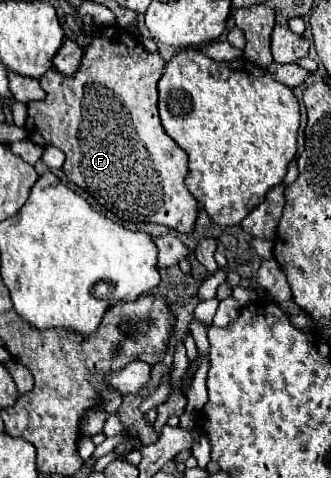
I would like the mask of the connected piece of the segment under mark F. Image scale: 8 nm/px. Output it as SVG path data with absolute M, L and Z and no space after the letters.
M102 27L102 29L96 29L96 33L92 35L92 43L90 47L84 49L84 57L82 57L82 65L80 69L66 77L66 75L60 74L55 69L51 68L48 73L44 73L40 77L40 87L46 91L46 99L42 101L32 101L28 105L28 119L26 119L26 137L30 141L34 141L36 145L40 147L46 147L46 145L54 145L58 149L62 149L62 153L66 155L66 161L62 165L62 171L66 173L68 181L78 185L80 189L88 191L102 207L106 207L110 213L114 213L116 217L122 217L122 221L134 221L134 223L158 223L158 225L166 225L170 229L176 229L180 233L192 233L194 229L194 223L196 223L196 217L198 217L198 201L194 199L194 195L188 191L184 179L186 179L186 173L188 173L188 155L166 135L166 131L162 129L160 125L160 117L158 117L158 79L162 77L164 73L164 61L160 57L160 53L148 53L140 41L130 35L128 31L124 31L122 27Z

